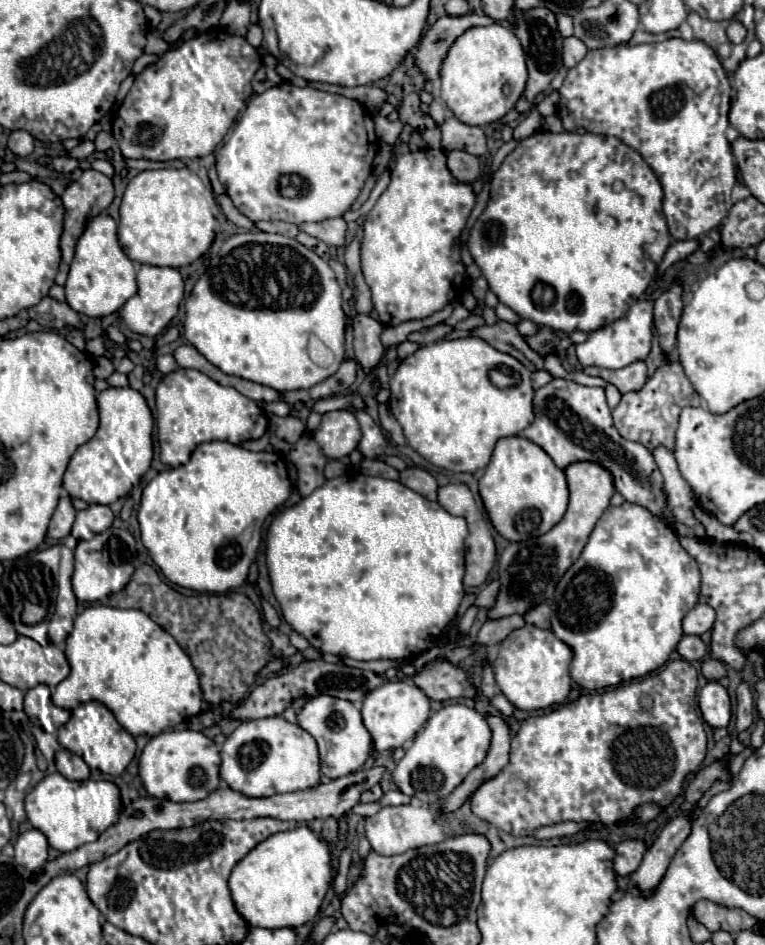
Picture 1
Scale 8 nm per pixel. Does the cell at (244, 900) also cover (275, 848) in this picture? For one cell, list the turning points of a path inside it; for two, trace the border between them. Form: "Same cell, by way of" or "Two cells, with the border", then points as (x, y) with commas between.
Same cell, by way of (248, 897), (257, 876), (271, 857)

